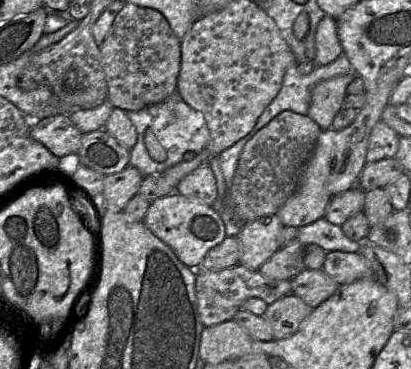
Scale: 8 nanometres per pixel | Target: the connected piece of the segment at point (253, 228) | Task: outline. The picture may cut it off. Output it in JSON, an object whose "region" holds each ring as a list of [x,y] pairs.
{"region":[[[277,214],[265,215],[243,224],[237,235],[242,245],[239,264],[250,270],[259,270],[281,248],[279,235],[283,228]]]}

